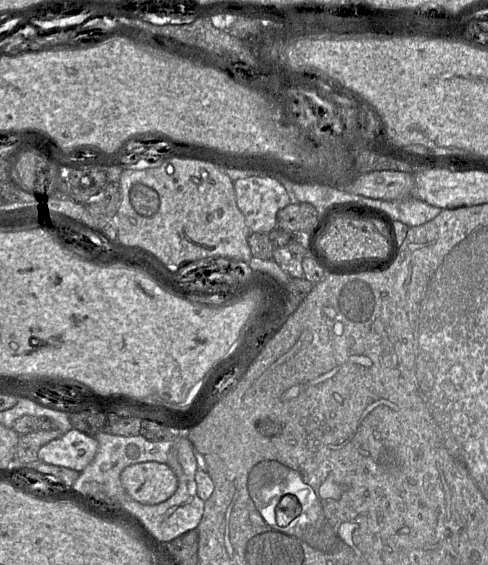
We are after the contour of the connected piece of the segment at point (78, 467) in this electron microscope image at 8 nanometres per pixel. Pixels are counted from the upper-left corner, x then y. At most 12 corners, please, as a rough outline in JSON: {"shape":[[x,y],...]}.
{"shape":[[73,428],[42,446],[38,459],[82,472],[98,442]]}

